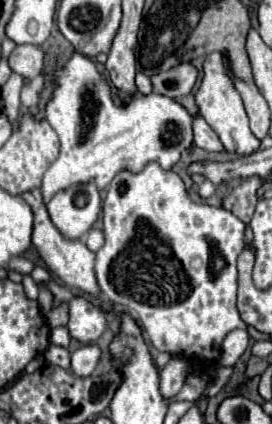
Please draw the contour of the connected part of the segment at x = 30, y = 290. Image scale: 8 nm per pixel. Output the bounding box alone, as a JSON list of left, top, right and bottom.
[22,275,39,300]

